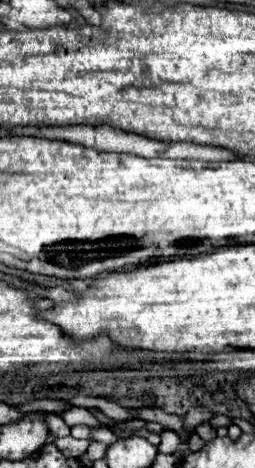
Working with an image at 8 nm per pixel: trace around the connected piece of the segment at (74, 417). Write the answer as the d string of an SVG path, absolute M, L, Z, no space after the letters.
M70 407L70 409L66 409L60 417L62 417L64 423L70 425L70 427L72 427L72 425L88 425L90 429L102 429L102 427L104 427L88 409L82 409L82 407Z

